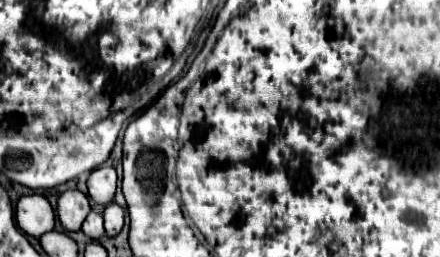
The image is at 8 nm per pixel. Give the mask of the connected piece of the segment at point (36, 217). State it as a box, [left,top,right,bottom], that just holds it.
[16,195,54,239]

